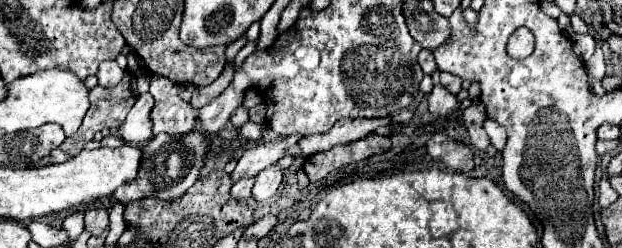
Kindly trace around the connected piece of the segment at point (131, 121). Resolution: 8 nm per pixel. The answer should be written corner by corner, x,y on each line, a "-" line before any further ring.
141,93
131,107
125,123
119,127
119,135
133,145
141,145
141,141
153,137
151,133
151,121
149,121
149,111
153,105
151,93

